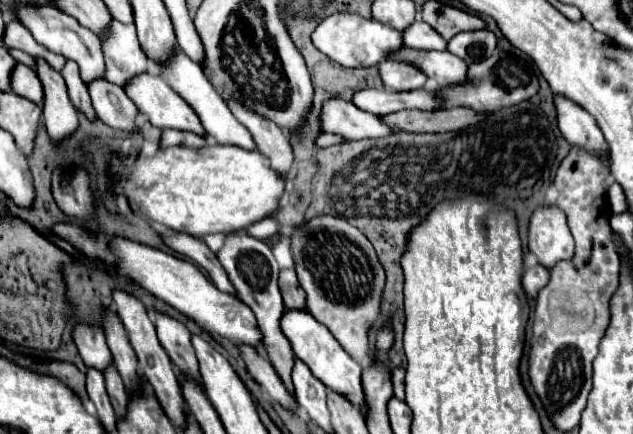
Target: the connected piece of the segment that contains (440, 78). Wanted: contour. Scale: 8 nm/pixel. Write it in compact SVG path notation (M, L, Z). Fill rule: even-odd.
M402 48L394 54L390 54L388 58L406 60L406 62L418 66L428 76L430 82L436 82L438 88L456 86L468 78L468 64L450 52L434 52L434 50L426 52L426 50Z

